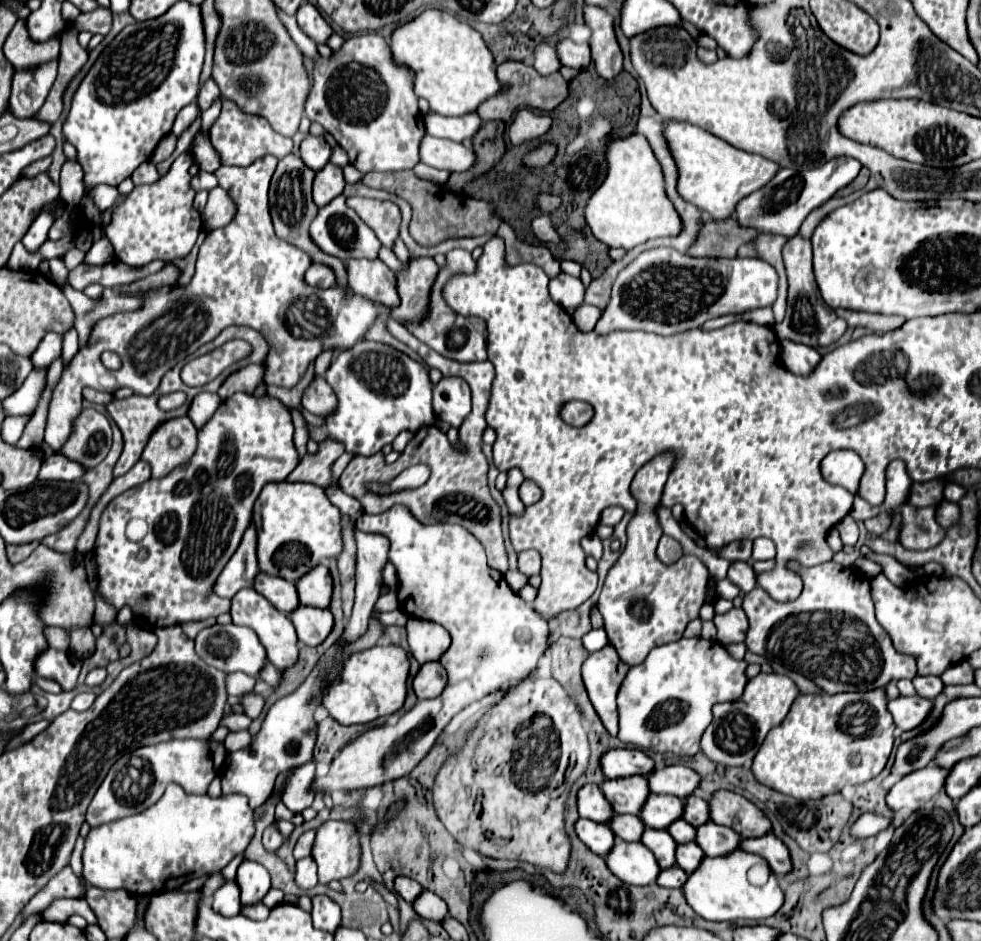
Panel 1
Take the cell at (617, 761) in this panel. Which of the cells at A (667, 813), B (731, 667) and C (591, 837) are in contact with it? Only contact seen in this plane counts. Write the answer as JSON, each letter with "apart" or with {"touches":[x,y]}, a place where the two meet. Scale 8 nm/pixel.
{"A":"apart","B":{"touches":[635,747]},"C":"apart"}

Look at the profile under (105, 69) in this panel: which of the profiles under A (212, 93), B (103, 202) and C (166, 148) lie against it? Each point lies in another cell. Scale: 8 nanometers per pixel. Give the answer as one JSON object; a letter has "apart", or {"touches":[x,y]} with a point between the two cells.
{"A":{"touches":[197,94]},"B":{"touches":[97,186]},"C":{"touches":[158,143]}}

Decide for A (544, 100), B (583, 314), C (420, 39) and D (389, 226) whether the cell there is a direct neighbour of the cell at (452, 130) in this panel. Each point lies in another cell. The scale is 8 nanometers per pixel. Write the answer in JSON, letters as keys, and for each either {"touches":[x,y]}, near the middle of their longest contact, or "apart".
{"A":{"touches":[479,116]},"B":"apart","C":{"touches":[451,116]},"D":"apart"}

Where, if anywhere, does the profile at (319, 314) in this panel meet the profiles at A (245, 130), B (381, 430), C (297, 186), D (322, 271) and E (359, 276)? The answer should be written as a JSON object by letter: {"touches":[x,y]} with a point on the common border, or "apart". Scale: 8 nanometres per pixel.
{"A":{"touches":[252,163]},"B":{"touches":[349,347]},"C":{"touches":[287,240]},"D":{"touches":[312,285]},"E":{"touches":[361,294]}}

